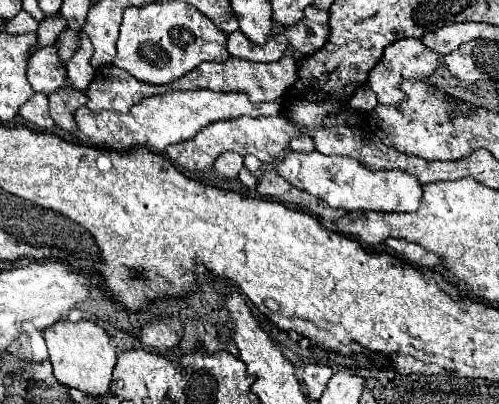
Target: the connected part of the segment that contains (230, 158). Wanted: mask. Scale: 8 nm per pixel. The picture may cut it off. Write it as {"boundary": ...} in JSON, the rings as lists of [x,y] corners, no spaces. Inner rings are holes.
{"boundary":[[[223,152],[215,162],[213,162],[213,168],[227,176],[227,178],[237,178],[239,170],[243,168],[243,156],[235,154],[235,152]]]}

